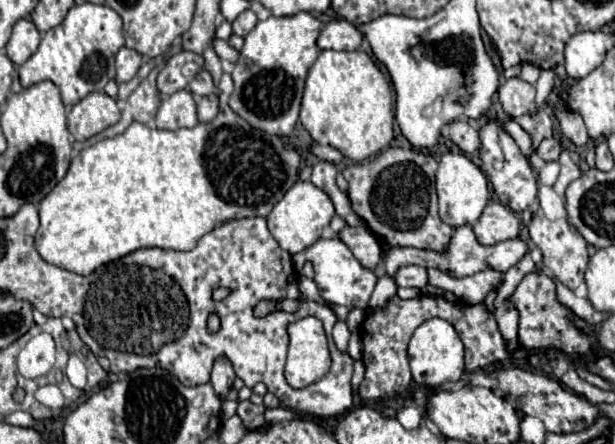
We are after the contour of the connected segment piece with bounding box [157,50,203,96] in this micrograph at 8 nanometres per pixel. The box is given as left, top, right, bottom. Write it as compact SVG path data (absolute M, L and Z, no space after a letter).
M185 50L173 54L165 62L163 70L157 76L157 90L159 90L159 94L169 96L169 94L173 94L177 90L183 90L189 84L189 78L183 74L185 64L189 64L189 62L195 62L199 68L203 68L203 58L199 54L195 54L195 52L185 52Z

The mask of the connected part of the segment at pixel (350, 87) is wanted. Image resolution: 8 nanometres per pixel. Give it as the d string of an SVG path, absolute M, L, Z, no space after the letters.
M321 50L307 74L299 122L311 134L313 142L333 146L345 158L363 162L393 140L393 104L386 76L365 52Z

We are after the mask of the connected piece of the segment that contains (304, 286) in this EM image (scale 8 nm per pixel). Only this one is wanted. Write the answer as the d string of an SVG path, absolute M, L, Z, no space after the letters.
M301 276L301 280L299 280L299 290L301 290L301 292L303 292L303 296L305 296L305 298L309 298L309 300L325 302L325 300L319 296L319 292L317 292L315 282L313 282L313 280L309 280L309 278L305 278L305 276Z

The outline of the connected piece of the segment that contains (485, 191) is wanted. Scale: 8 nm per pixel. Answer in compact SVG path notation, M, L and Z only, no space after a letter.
M447 152L441 156L437 170L437 196L439 196L439 216L445 224L453 228L471 226L481 216L489 200L489 182L487 176L465 154Z

